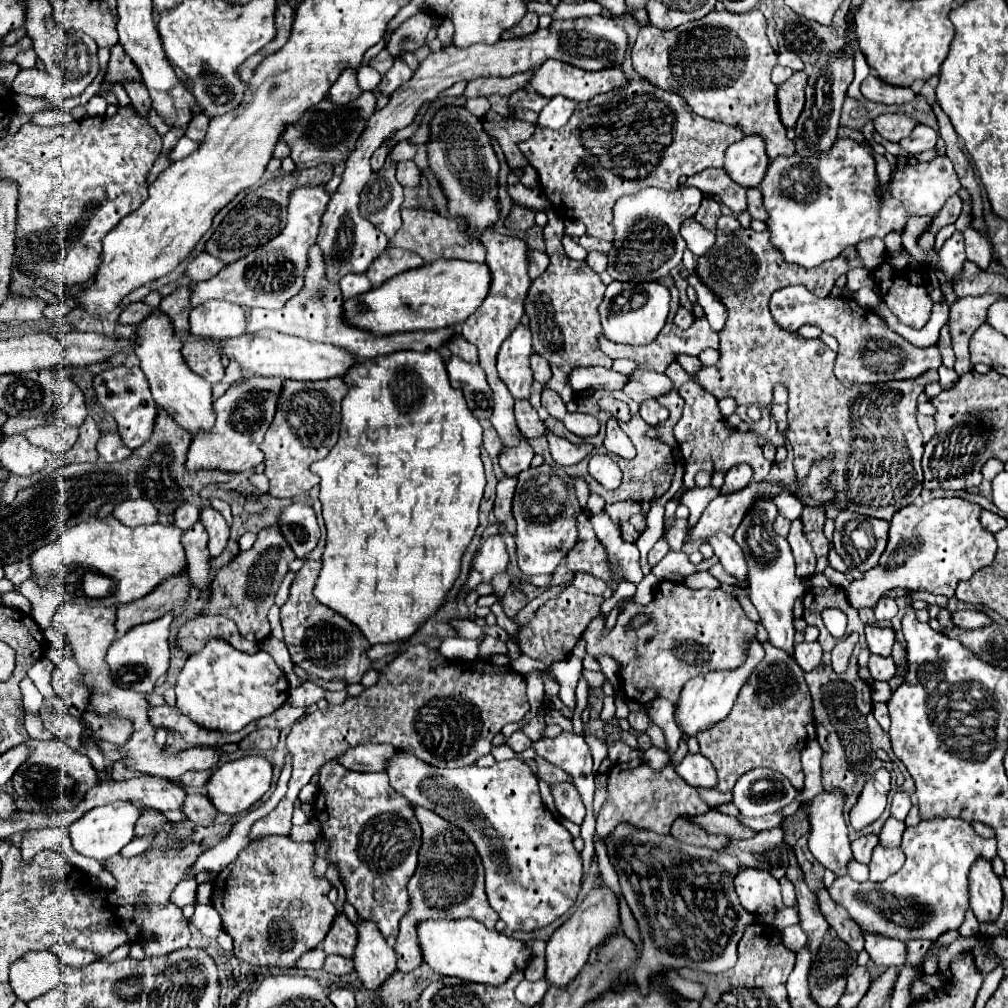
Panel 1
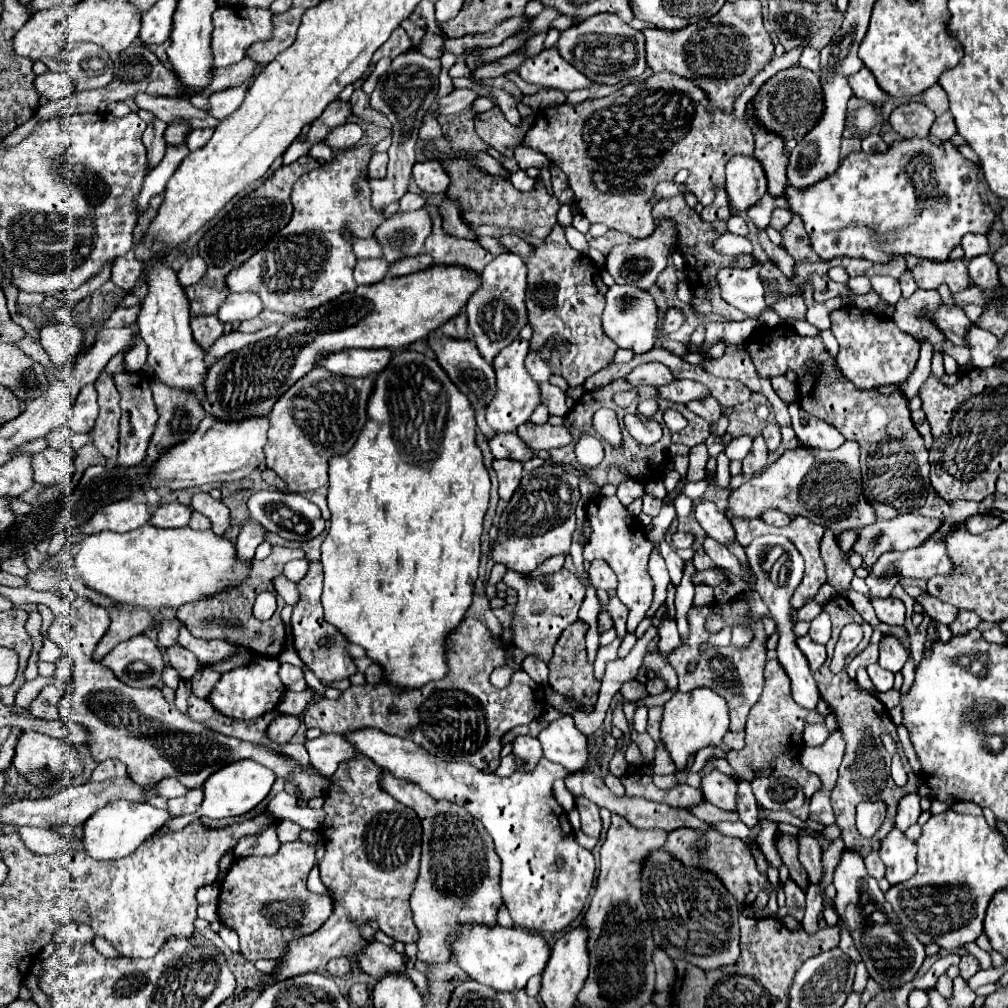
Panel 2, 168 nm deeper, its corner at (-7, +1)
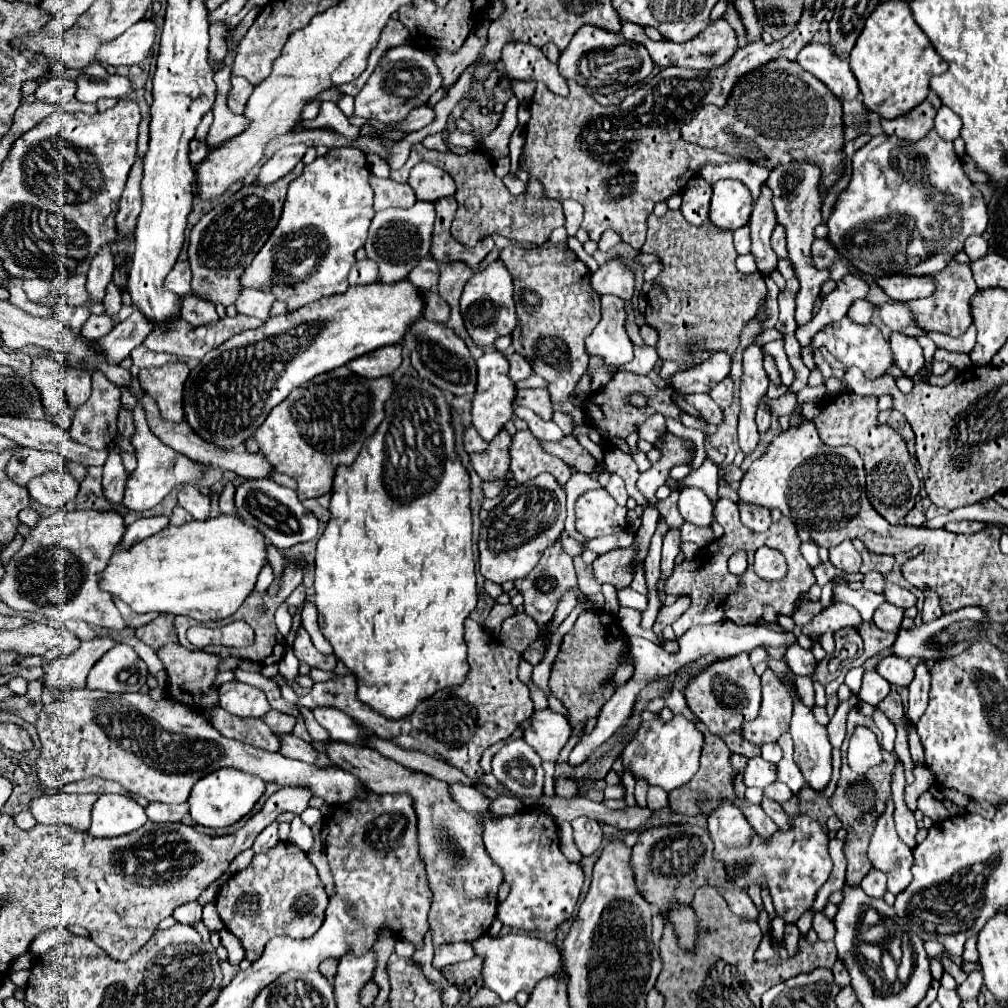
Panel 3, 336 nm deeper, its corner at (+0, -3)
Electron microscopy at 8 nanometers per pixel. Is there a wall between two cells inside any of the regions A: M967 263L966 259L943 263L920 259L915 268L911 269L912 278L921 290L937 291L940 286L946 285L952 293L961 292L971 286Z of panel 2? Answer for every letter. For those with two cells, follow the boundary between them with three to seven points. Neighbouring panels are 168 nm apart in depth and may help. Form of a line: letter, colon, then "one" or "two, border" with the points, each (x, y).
A: one

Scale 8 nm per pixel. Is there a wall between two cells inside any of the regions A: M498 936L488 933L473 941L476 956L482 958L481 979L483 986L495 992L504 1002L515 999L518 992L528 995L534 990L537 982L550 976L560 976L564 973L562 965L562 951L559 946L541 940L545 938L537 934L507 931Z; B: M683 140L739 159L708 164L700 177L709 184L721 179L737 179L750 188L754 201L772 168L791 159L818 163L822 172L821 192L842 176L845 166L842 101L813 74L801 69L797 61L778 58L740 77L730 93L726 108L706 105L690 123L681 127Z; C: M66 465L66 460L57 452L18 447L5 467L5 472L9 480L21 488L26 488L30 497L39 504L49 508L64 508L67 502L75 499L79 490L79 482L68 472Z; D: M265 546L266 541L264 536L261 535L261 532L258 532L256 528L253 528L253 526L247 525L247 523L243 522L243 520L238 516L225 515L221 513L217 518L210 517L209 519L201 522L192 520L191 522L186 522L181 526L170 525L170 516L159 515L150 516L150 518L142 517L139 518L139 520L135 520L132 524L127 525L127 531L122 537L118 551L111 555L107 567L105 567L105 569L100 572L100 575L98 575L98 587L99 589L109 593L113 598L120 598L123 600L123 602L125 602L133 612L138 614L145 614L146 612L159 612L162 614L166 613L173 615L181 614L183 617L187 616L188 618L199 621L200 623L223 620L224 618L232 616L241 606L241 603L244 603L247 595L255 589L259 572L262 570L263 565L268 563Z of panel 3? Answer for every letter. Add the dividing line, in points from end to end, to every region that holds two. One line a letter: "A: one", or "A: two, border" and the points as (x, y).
A: one
B: two, border (739, 158), (749, 159), (770, 169)
C: two, border (67, 471), (45, 471), (35, 475), (26, 484), (26, 487)
D: two, border (169, 525), (136, 541), (128, 547), (118, 549)

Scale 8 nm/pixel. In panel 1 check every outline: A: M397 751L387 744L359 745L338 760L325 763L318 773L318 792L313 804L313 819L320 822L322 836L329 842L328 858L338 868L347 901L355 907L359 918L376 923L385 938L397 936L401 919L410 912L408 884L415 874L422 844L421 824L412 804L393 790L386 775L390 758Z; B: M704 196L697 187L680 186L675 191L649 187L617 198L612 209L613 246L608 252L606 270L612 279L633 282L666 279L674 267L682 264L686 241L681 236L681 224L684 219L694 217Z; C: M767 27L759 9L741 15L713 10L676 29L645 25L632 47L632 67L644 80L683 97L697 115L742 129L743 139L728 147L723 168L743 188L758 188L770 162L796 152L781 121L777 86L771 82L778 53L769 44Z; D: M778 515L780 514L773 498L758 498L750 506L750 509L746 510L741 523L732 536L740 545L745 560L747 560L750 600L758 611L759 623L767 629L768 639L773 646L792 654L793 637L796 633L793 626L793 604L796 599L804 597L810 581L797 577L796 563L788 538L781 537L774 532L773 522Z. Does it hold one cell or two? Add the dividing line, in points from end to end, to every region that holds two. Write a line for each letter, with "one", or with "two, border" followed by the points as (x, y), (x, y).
A: two, border (337, 760), (345, 767), (353, 770), (385, 772)
B: one
C: two, border (744, 135), (756, 133), (762, 137), (769, 162)
D: one

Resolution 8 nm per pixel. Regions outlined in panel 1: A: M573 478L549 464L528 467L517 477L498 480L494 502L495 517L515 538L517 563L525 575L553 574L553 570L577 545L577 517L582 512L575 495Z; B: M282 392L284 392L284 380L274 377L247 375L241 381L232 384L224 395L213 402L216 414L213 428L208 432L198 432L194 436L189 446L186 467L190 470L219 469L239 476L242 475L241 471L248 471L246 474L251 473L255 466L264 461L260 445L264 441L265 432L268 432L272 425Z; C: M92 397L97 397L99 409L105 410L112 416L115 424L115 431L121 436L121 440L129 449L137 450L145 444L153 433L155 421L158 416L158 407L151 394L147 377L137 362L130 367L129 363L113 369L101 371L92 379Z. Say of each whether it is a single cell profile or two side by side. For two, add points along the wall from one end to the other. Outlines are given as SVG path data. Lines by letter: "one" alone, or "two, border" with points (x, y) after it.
A: two, border (516, 477), (512, 499), (515, 538)
B: one
C: one

